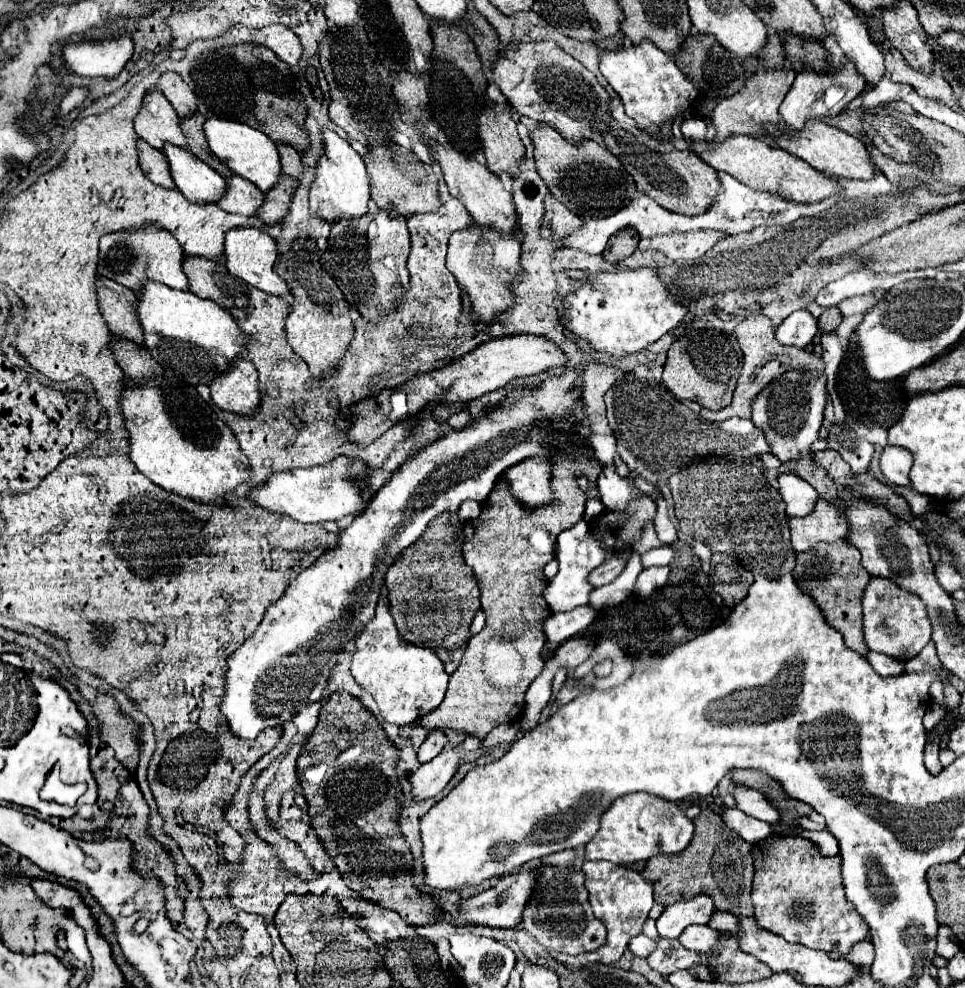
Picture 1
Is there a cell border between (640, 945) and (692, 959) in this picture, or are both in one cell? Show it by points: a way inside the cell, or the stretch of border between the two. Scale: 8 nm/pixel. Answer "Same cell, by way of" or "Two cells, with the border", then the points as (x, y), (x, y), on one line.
Two cells, with the border (647, 958), (649, 957), (649, 954), (652, 954), (653, 950), (657, 948), (657, 941), (655, 939)

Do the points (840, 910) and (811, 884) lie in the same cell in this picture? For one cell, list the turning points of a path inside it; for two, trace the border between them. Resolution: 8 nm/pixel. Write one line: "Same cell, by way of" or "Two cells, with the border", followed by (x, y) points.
Same cell, by way of (824, 898)

